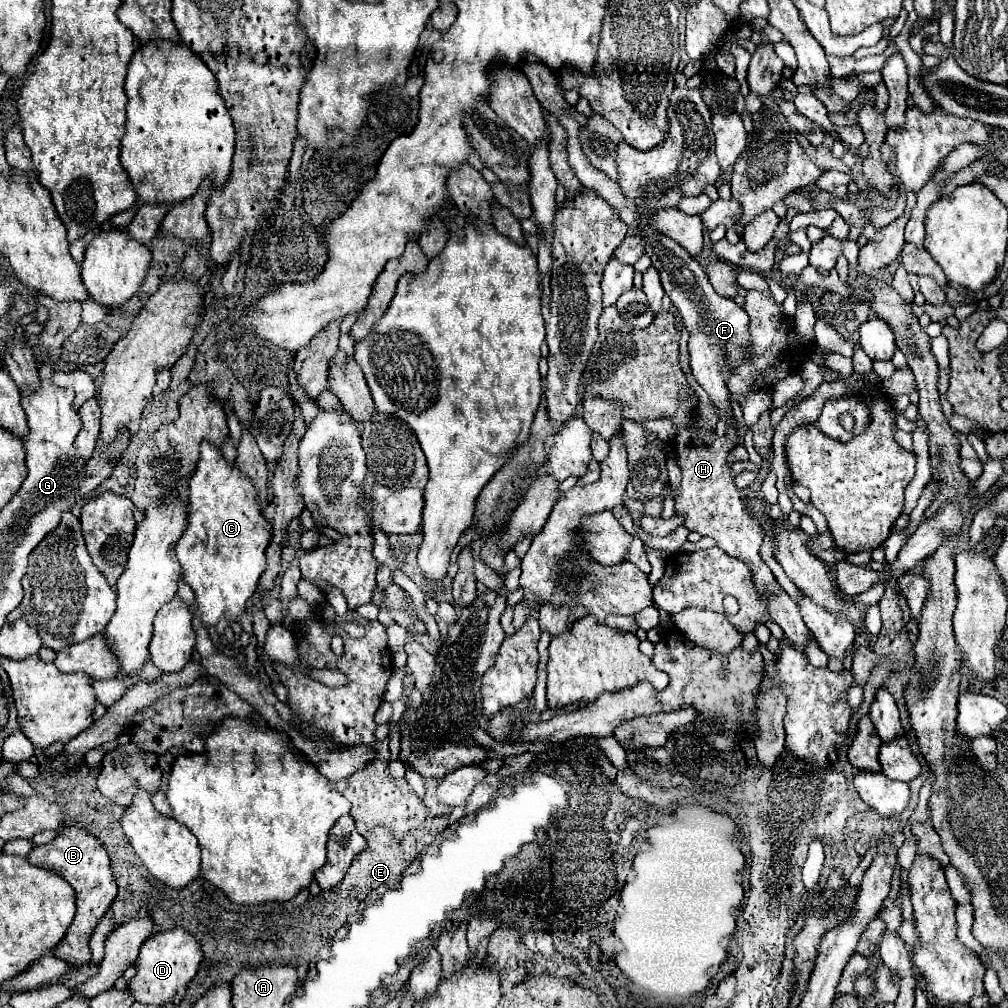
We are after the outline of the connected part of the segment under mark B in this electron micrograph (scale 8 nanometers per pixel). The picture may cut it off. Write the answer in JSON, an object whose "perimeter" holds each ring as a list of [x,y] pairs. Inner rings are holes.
{"perimeter":[[[66,827],[66,829],[58,831],[58,835],[50,843],[36,845],[28,853],[28,861],[36,867],[50,869],[50,871],[58,873],[74,887],[74,891],[76,891],[76,917],[74,917],[70,929],[66,931],[64,939],[60,941],[60,945],[56,945],[56,949],[52,949],[52,953],[56,957],[60,957],[62,961],[72,963],[72,965],[88,963],[92,957],[92,951],[88,947],[90,935],[118,893],[118,885],[116,885],[116,879],[114,879],[114,873],[110,867],[110,857],[108,857],[106,847],[102,845],[102,841],[98,837],[94,837],[86,829]]]}

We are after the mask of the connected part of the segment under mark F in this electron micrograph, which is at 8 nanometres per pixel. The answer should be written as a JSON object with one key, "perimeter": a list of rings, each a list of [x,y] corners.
{"perimeter":[[[648,223],[630,231],[644,239],[646,255],[652,259],[652,265],[656,265],[656,269],[660,271],[662,287],[666,295],[672,299],[678,313],[682,315],[684,327],[690,333],[688,341],[690,367],[698,385],[708,393],[712,405],[716,407],[718,419],[728,419],[728,429],[738,431],[738,421],[730,407],[730,393],[726,381],[732,375],[732,365],[736,365],[736,361],[746,361],[748,357],[752,357],[750,351],[744,351],[746,345],[750,345],[746,311],[738,307],[732,299],[720,297],[712,289],[700,263],[694,257],[690,257],[688,251],[680,247],[676,241],[664,237],[662,233],[656,233],[652,227],[648,227]]]}

